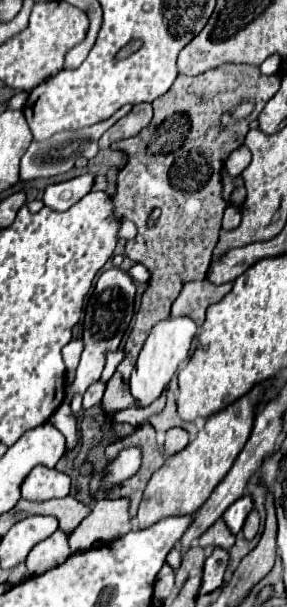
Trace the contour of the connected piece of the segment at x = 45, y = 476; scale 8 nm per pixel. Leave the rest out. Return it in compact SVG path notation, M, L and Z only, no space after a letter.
M35 467L21 485L21 497L27 501L47 501L69 495L71 477L49 467Z

